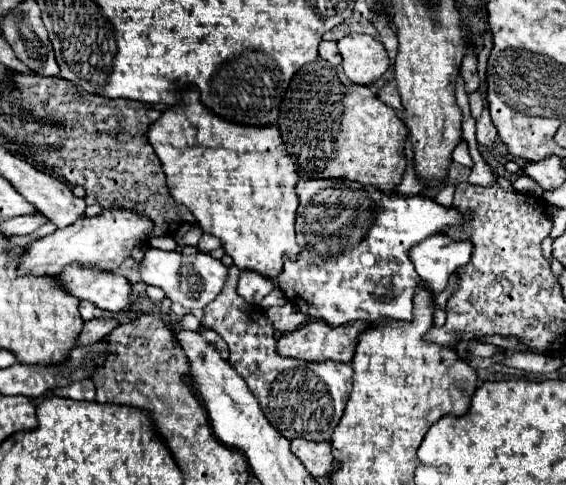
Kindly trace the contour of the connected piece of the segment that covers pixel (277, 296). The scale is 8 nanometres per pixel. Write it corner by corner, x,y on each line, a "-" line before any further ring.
275,288
269,296
265,296
263,298
263,302
261,302
261,306
281,306
281,304
285,304
287,302
287,296
279,290
279,288

